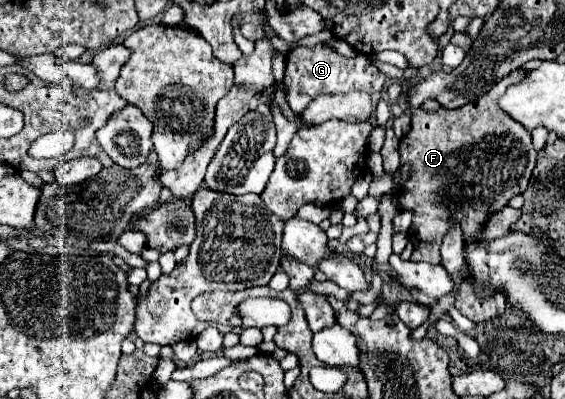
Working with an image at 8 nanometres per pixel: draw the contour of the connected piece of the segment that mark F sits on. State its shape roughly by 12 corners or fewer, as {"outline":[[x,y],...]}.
{"outline":[[509,73],[459,109],[411,113],[413,261],[439,263],[447,221],[477,239],[527,189],[531,131],[499,107]]}

